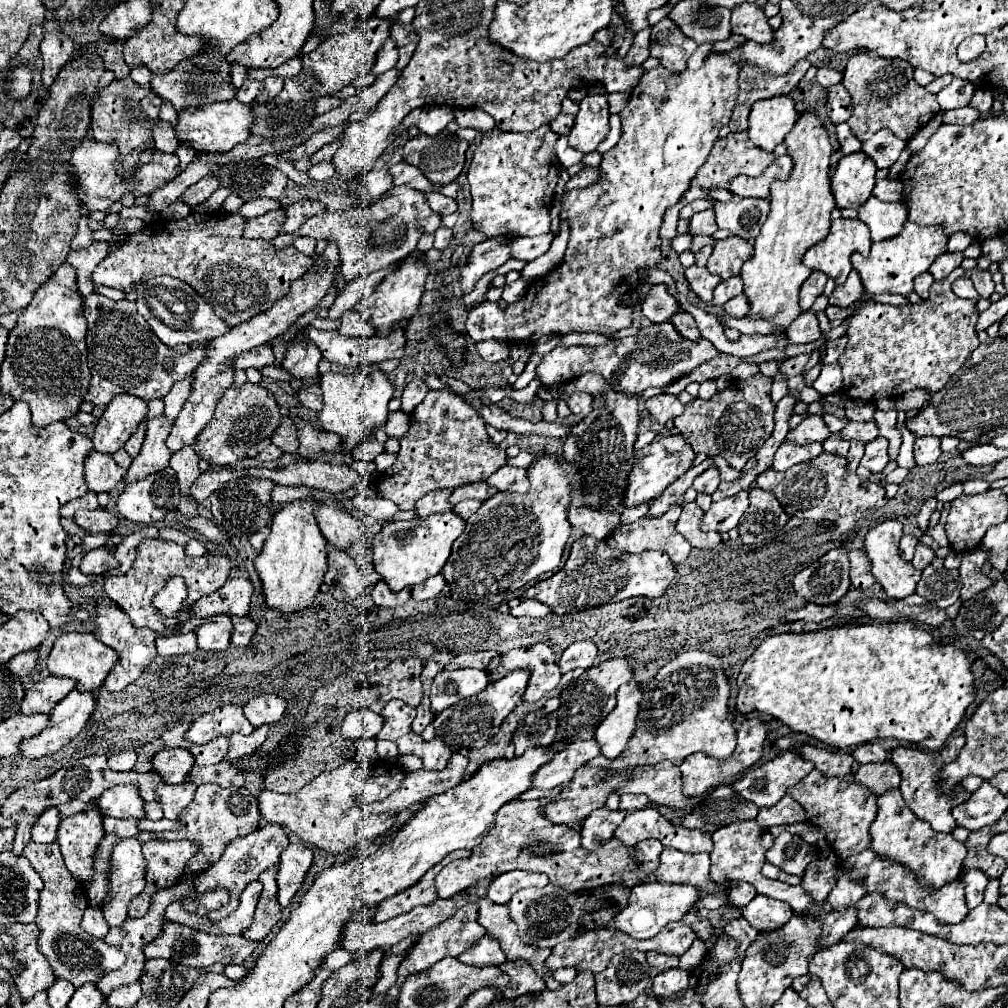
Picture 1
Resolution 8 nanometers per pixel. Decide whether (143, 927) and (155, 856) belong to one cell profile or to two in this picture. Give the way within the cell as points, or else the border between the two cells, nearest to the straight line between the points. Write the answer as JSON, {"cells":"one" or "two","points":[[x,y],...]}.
{"cells":"two","points":[[128,916],[139,918],[145,915],[153,895],[165,887],[172,887],[174,884],[177,884],[178,880],[184,876]]}

